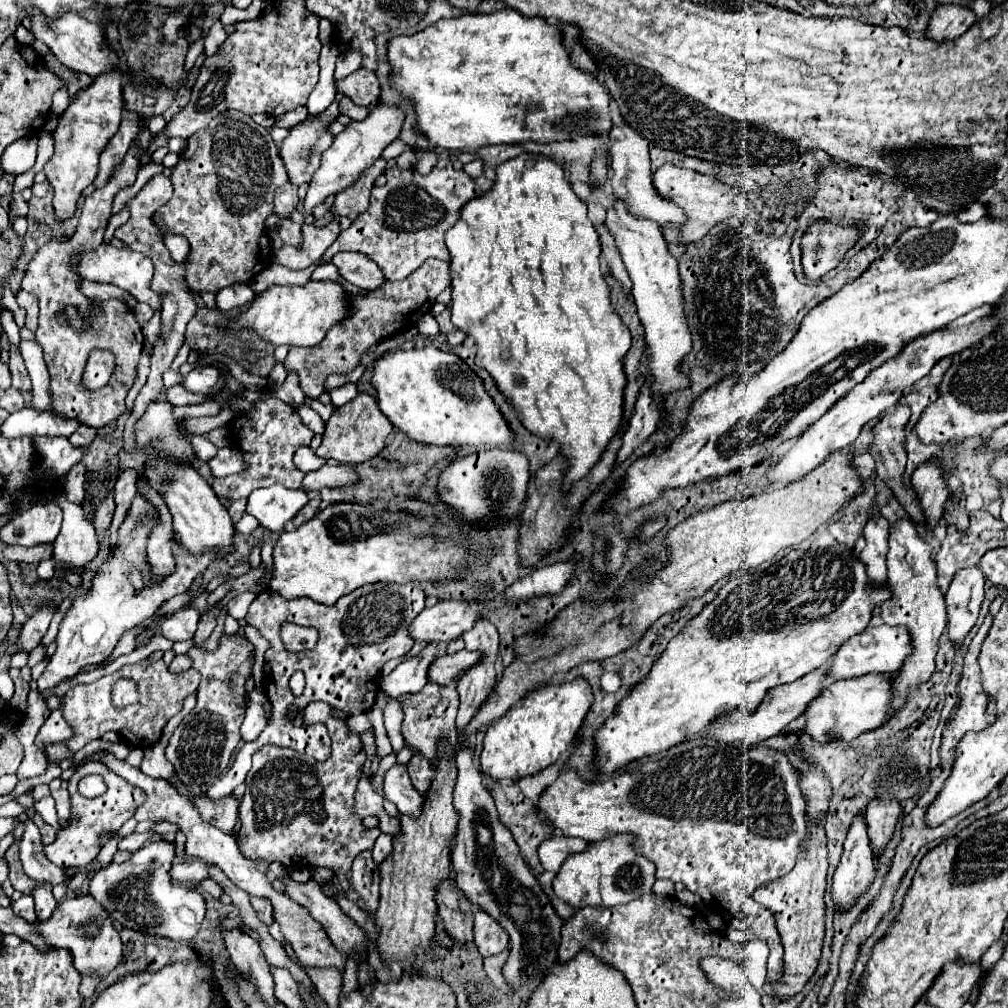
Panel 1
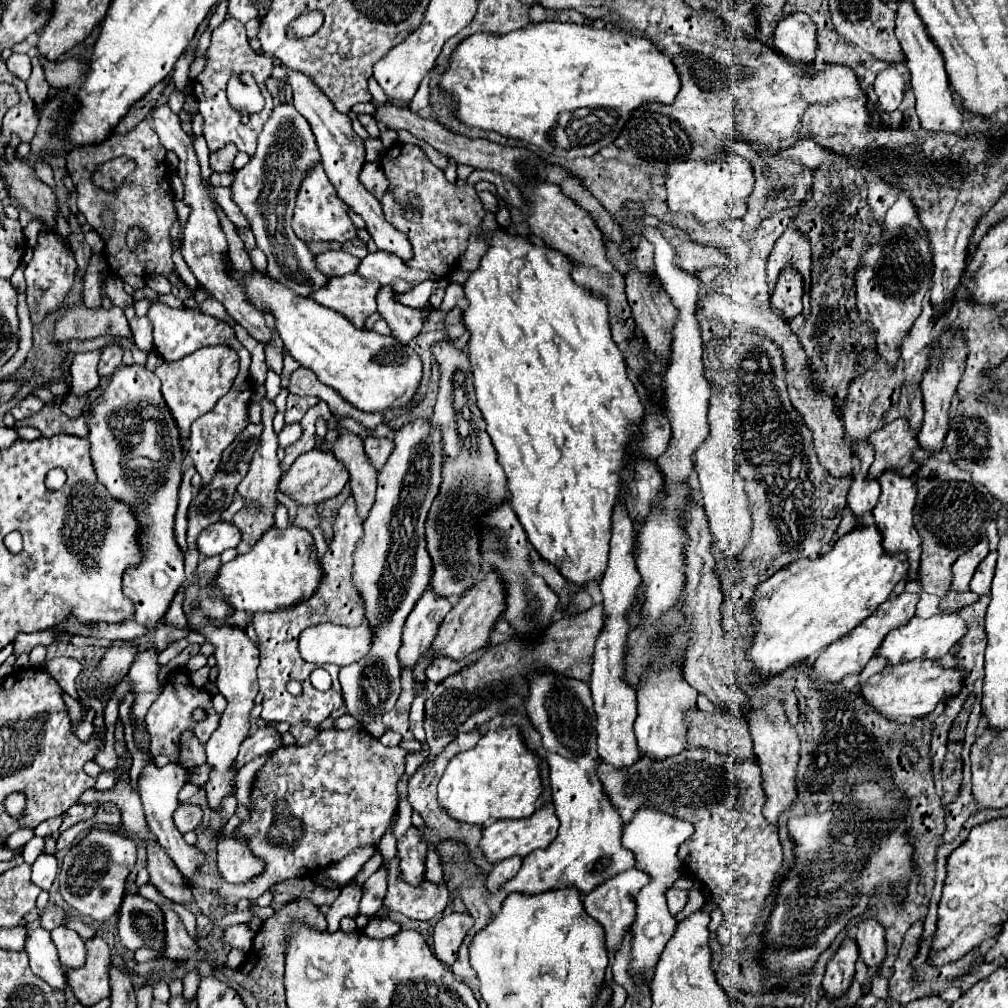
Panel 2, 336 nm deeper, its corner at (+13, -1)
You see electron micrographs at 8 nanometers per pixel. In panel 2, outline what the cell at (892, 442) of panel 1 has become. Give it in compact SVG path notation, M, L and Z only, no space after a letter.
M922 452L914 456L920 462L916 472L918 500L914 508L914 526L922 538L922 558L920 558L920 580L924 592L944 598L950 592L952 584L952 564L974 548L980 538L986 536L988 524L994 520L1000 510L998 500L982 488L982 484L974 484L968 472L962 472L954 462L938 462L936 458L924 458Z

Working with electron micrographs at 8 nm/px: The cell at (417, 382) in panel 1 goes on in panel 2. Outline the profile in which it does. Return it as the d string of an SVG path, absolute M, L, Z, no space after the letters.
M230 268L232 278L242 282L244 292L254 308L270 312L276 320L276 330L284 342L288 354L304 368L310 368L318 380L334 388L344 400L364 412L400 410L410 404L418 382L422 378L422 362L418 354L394 340L392 336L380 336L372 330L358 330L342 314L294 294L284 284L274 282L268 274L252 270L250 274Z

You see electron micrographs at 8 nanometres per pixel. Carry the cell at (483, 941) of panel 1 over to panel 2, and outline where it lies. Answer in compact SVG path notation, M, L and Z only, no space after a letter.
M448 914L434 926L434 954L444 966L452 966L458 948L474 920L468 914Z

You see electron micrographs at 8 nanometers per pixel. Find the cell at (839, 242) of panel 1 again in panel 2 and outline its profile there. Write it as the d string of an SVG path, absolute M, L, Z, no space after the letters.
M786 268L778 282L776 288L770 296L770 304L774 310L778 310L782 314L782 318L786 322L792 322L796 316L800 316L802 312L802 276L798 272L790 272L790 268Z

